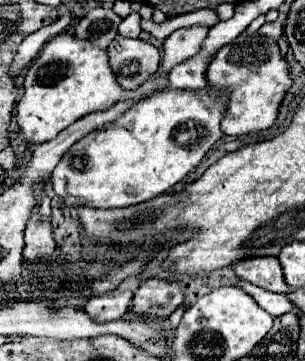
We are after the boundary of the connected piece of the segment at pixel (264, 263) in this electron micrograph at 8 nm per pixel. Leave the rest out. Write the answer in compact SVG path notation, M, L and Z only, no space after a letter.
M251 257L235 265L239 279L245 279L257 287L263 287L273 293L287 293L289 285L285 283L281 265L277 257Z

